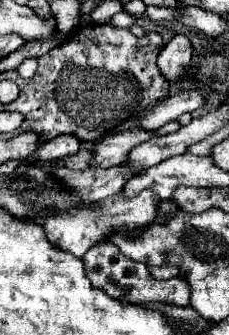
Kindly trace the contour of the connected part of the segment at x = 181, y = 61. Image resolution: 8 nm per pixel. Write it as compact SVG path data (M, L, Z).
M180 33L174 35L164 45L162 53L158 55L158 67L162 69L162 75L168 81L176 81L180 79L180 75L186 73L186 67L190 65L190 57L192 57L192 43L184 33Z

